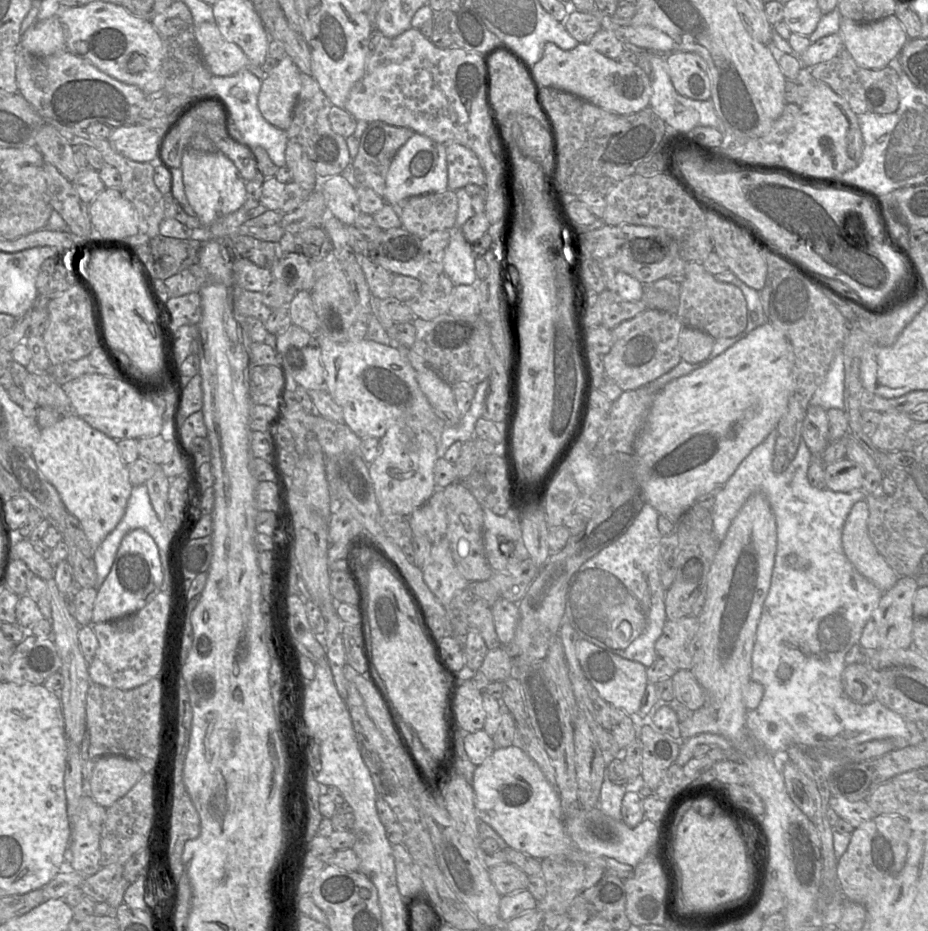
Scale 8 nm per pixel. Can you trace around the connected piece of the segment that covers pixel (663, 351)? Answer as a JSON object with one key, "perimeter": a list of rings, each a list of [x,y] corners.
{"perimeter":[[[647,308],[636,317],[620,323],[611,331],[613,336],[611,350],[602,357],[606,375],[623,391],[627,391],[642,387],[668,373],[682,361],[678,342],[683,327],[683,323],[674,313],[654,308]]]}

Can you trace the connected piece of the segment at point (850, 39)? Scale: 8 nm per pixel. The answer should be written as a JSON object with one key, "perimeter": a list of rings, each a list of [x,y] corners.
{"perimeter":[[[894,15],[868,23],[858,23],[848,18],[842,18],[839,32],[844,49],[850,53],[855,62],[860,67],[873,70],[888,67],[899,56],[909,40],[901,22]]]}

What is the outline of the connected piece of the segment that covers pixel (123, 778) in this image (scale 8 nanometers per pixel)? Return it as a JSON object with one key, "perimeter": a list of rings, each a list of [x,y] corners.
{"perimeter":[[[107,755],[95,760],[87,793],[104,808],[124,796],[144,772],[134,761],[122,755]]]}

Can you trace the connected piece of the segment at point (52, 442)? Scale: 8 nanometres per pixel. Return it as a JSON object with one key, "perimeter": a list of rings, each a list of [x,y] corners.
{"perimeter":[[[70,413],[43,428],[30,452],[41,473],[57,490],[68,512],[79,520],[89,543],[96,549],[120,523],[133,489],[128,465],[122,460],[117,441]]]}

